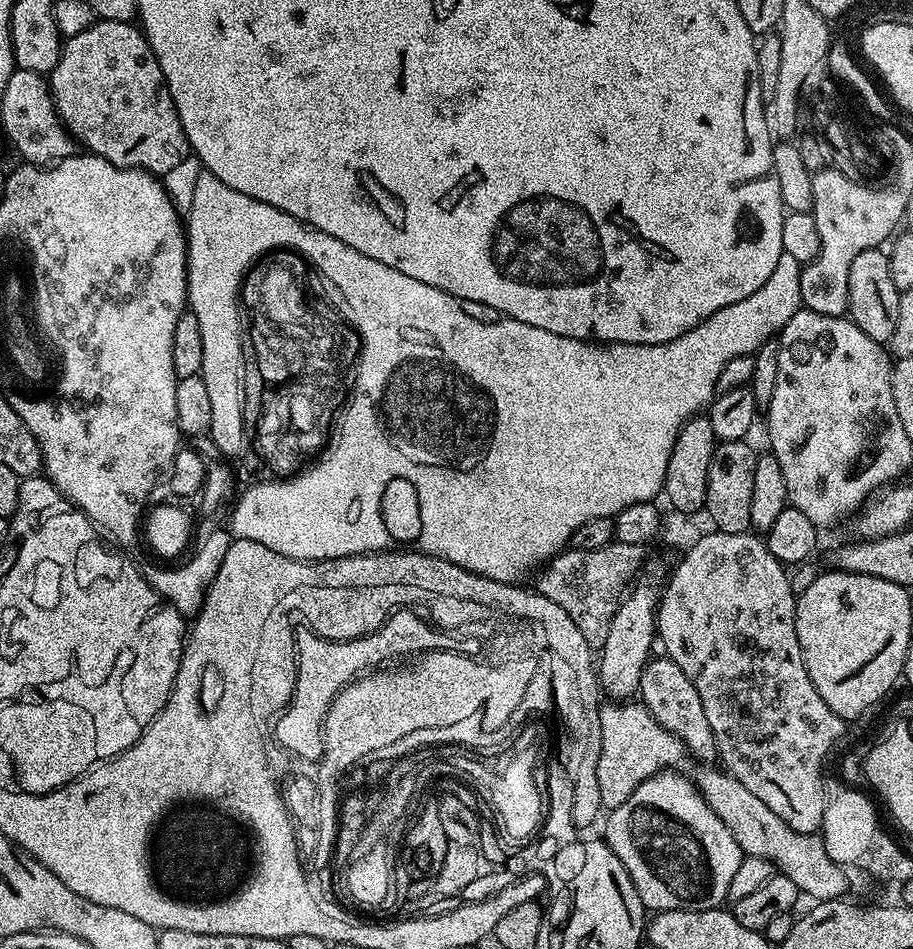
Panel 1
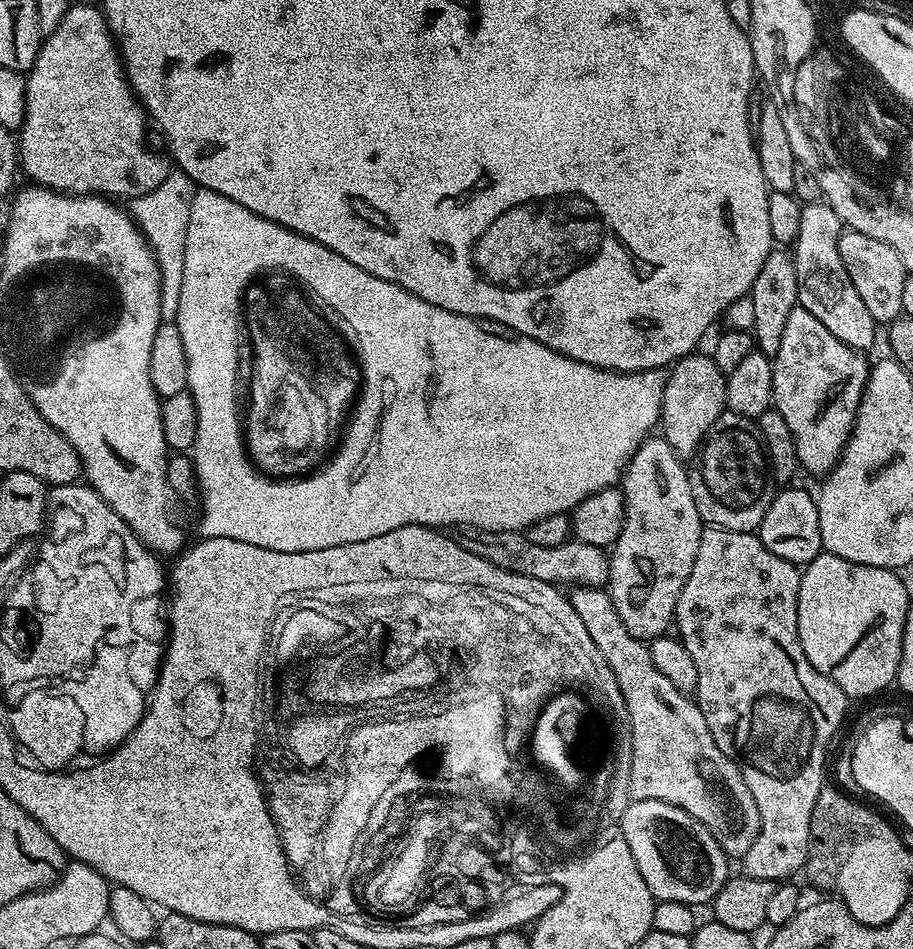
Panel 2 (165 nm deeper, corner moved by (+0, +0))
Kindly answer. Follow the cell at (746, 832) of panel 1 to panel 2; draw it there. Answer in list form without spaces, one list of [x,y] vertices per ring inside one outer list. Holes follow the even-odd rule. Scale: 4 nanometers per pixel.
[[[576,586],[571,589],[570,599],[574,606],[574,614],[578,614],[578,618],[582,618],[582,626],[586,626],[586,634],[590,634],[590,638],[594,641],[594,646],[598,646],[602,658],[606,658],[610,670],[614,672],[614,678],[618,680],[618,690],[622,692],[622,698],[626,704],[630,751],[632,754],[630,770],[626,774],[628,778],[629,801],[657,800],[658,802],[666,802],[670,806],[678,806],[682,810],[686,810],[686,814],[690,814],[690,818],[702,822],[702,826],[706,826],[706,830],[710,830],[714,842],[718,842],[718,846],[723,850],[725,856],[729,858],[735,858],[735,856],[736,858],[742,858],[746,854],[746,850],[750,850],[750,846],[754,846],[754,838],[758,838],[760,819],[758,818],[758,806],[754,806],[754,794],[750,794],[750,790],[742,778],[739,763],[733,760],[732,757],[722,754],[722,750],[718,750],[718,746],[714,742],[714,734],[710,734],[710,726],[706,726],[706,718],[695,699],[689,693],[678,690],[664,674],[659,673],[658,669],[652,664],[648,644],[645,641],[634,638],[630,634],[630,630],[626,630],[626,626],[622,626],[622,618],[618,618],[618,614],[614,610],[614,602],[604,588],[582,588]]]

